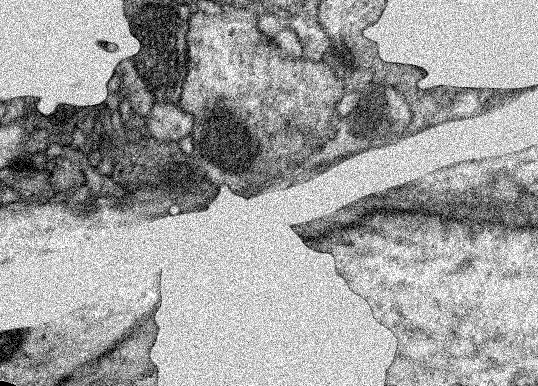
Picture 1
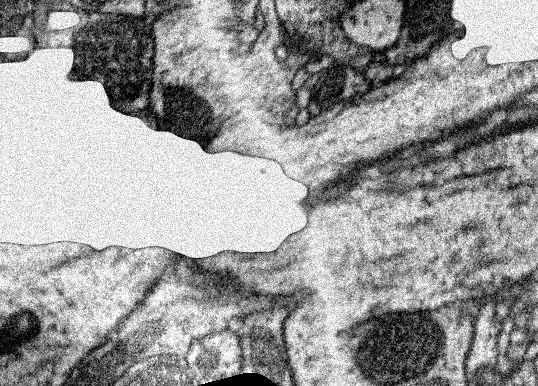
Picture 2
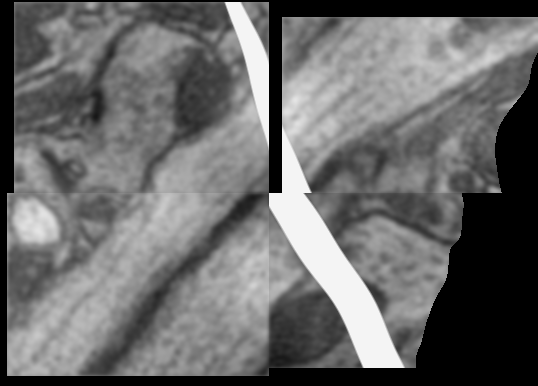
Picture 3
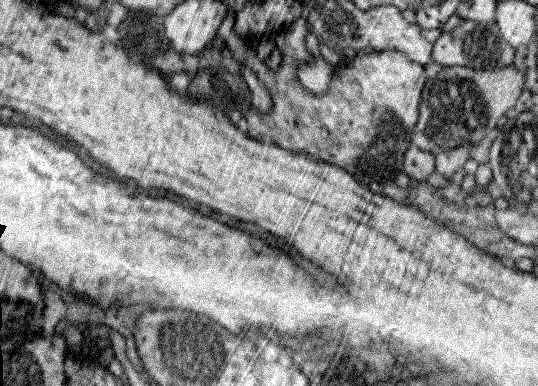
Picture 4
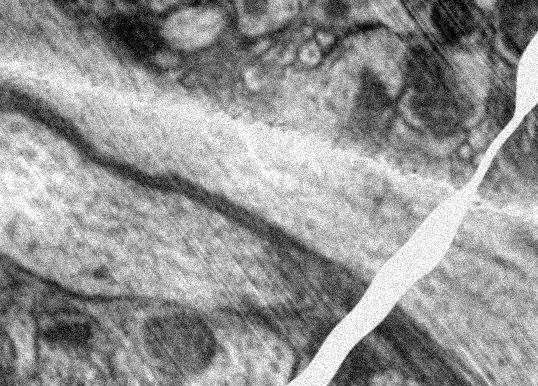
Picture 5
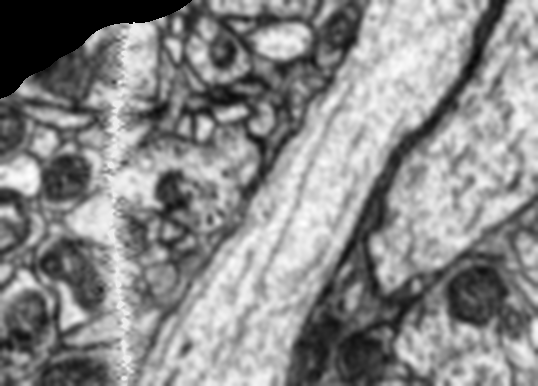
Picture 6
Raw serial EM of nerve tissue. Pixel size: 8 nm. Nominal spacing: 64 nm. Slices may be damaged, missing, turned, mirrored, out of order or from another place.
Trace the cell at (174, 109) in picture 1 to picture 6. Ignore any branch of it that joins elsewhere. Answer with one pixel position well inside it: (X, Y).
(172, 232)

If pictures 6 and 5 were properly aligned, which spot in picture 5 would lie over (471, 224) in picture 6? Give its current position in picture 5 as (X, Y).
(149, 282)

